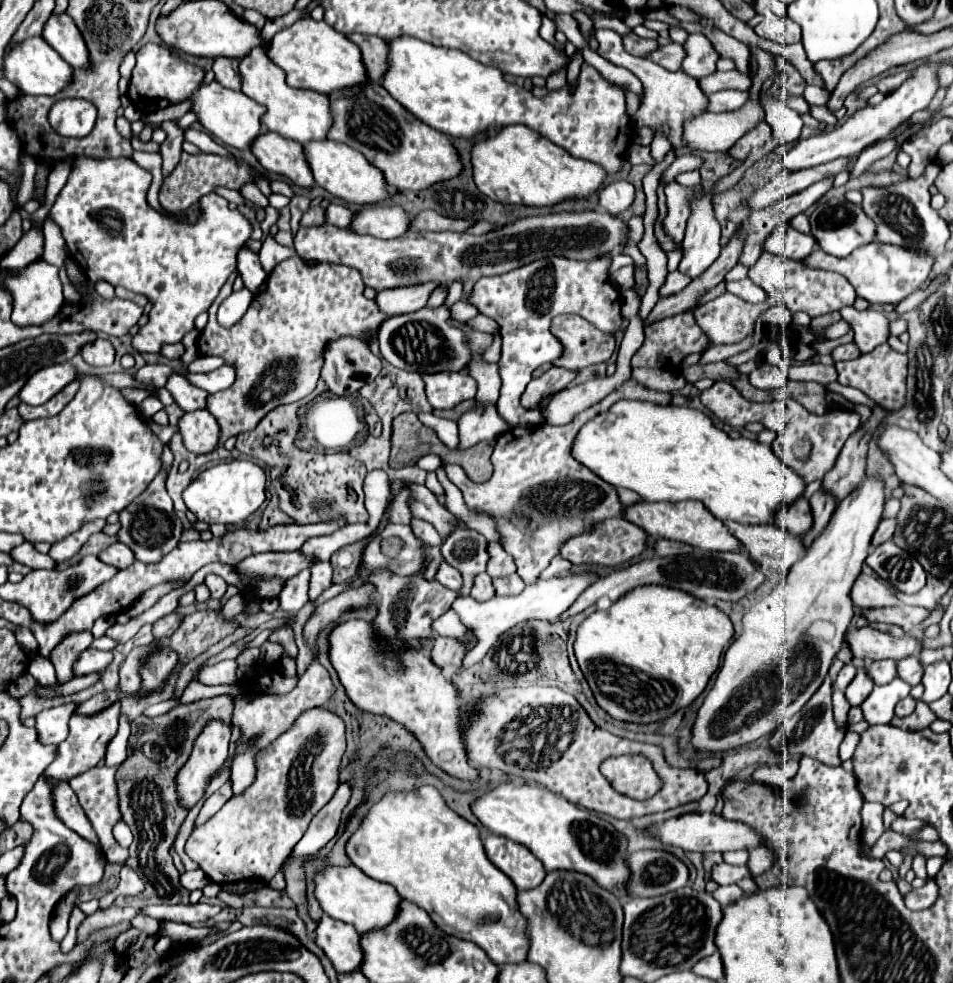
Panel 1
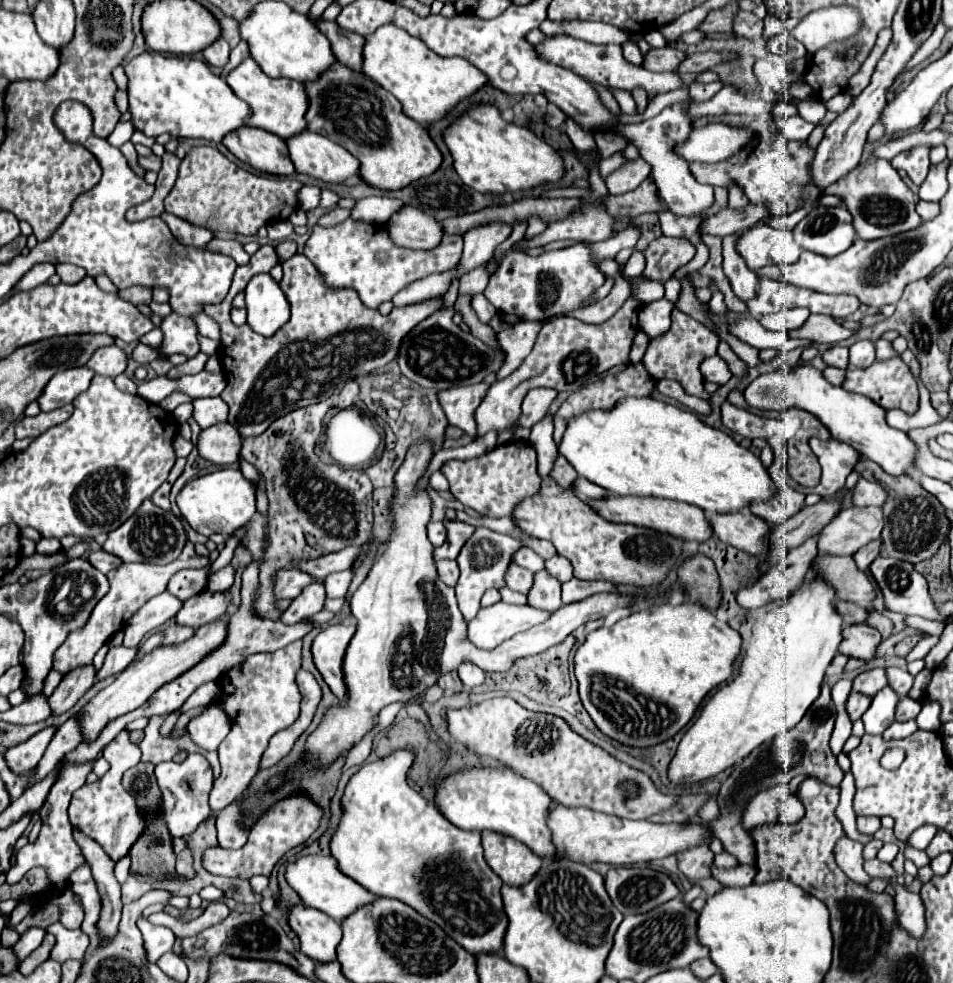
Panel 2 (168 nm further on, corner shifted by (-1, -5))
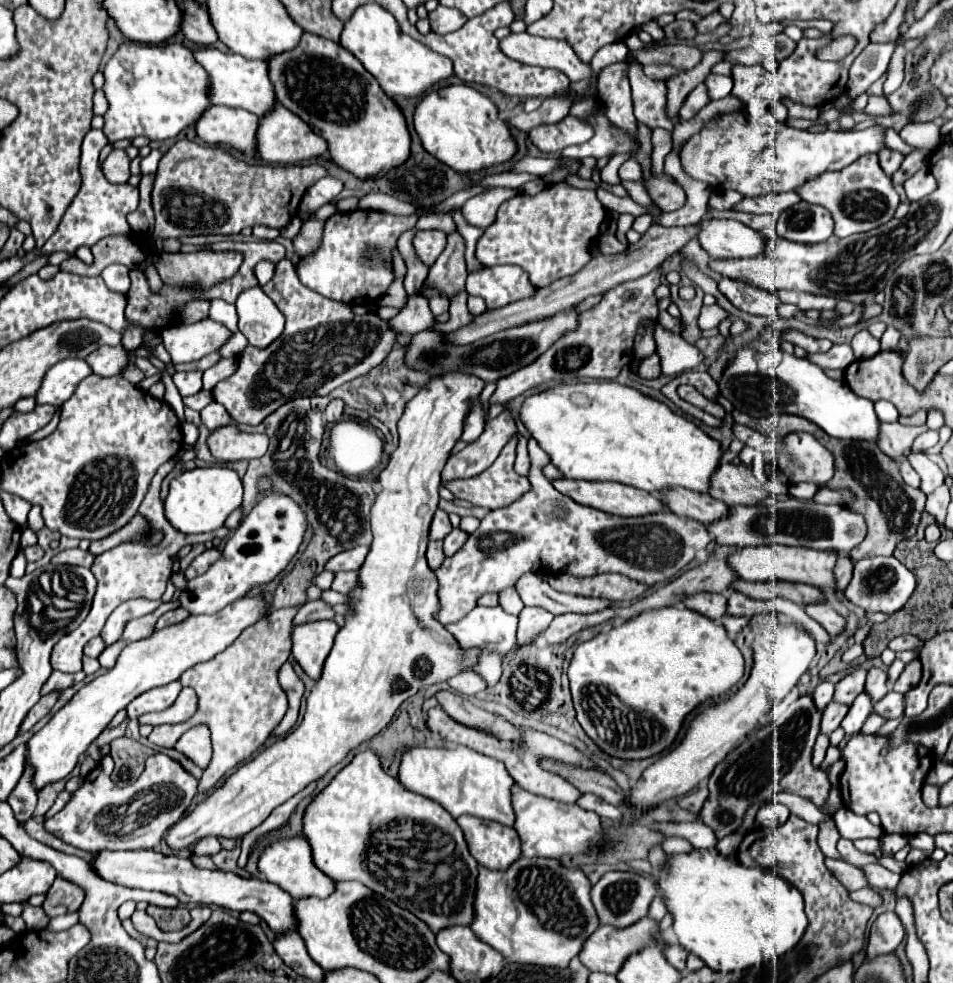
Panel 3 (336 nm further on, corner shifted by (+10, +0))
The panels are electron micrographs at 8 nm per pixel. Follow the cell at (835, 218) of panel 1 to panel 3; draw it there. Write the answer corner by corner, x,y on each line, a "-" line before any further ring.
807,202
787,208
775,220
775,230
779,236
801,244
819,244
829,240
833,236
833,226
835,222
829,210

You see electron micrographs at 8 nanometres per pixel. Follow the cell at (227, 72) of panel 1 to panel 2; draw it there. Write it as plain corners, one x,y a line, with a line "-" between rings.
220,37
220,39
216,39
212,45
208,45
208,47
202,51
202,55
204,55
204,59
206,59
210,65
214,65
214,67
224,67
224,65
228,63
230,47
228,47
228,43

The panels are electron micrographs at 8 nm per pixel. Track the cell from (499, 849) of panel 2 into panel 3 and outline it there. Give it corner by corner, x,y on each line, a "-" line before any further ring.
461,816
457,824
465,834
471,856
481,866
489,870
507,870
507,866
519,860
521,844
513,828
473,816

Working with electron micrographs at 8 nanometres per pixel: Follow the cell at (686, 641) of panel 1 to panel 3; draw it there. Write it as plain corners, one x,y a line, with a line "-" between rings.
679,604
641,612
639,616
613,626
609,632
599,632
595,638
577,644
567,676
571,682
577,720
587,736
593,738
609,756
639,760
671,746
685,716
707,698
717,698
729,692
741,680
743,670
743,656
727,636
725,628

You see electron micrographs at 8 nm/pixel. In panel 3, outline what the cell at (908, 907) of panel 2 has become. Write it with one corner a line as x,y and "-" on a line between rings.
883,912
873,922
869,932
869,946
867,946
867,960
873,960
881,954
891,954
901,940
905,938
903,924
895,912

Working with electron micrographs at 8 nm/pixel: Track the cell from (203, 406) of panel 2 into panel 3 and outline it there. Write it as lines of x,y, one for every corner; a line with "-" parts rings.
213,400
211,404
207,404
207,406
201,410
201,422
203,422
209,430
215,430
215,428
219,428
219,426
229,424
231,418
229,418
225,406
221,406
219,402

